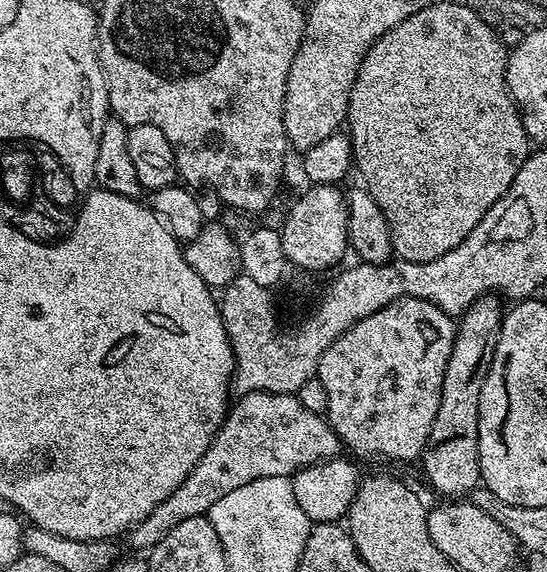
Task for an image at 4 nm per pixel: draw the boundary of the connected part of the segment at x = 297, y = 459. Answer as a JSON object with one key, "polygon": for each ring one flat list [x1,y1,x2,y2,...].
{"polygon":[[252,391,242,395,230,408,207,453,179,489,157,505,143,522,130,528,125,539,135,549,150,551,171,529,193,516,205,515,211,505,232,490,262,477,291,477,313,463,336,458,339,446,341,440,328,420,304,408,296,394]]}

